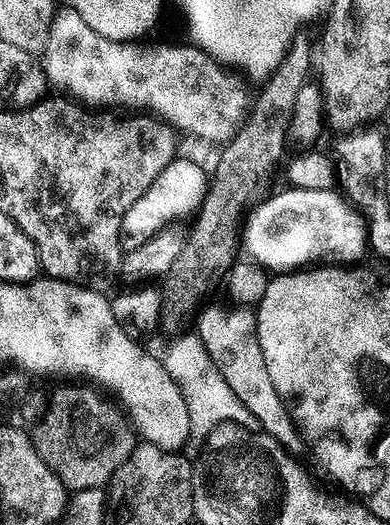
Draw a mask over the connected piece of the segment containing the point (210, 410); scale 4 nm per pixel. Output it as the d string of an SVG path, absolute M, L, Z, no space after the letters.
M182 333L175 339L178 340L167 349L166 355L164 354L164 362L172 381L176 383L182 394L184 405L188 407L191 432L208 433L219 423L241 420L244 412L236 393L232 393L232 389L228 389L228 381L220 377L212 357L204 349L197 334Z

